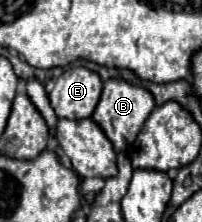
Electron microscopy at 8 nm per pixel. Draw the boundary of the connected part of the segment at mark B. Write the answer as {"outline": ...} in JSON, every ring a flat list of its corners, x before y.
{"outline":[[110,79,110,81,104,83,104,89,102,89,102,95,100,95,100,101,96,105,96,111,94,111,92,119,106,133,106,137,110,139,114,151,120,153,120,151,128,149,134,143,142,123,148,119,152,109,154,109,154,99,152,99,150,91,146,91,142,87,134,87,134,85,126,83,126,81]]}

